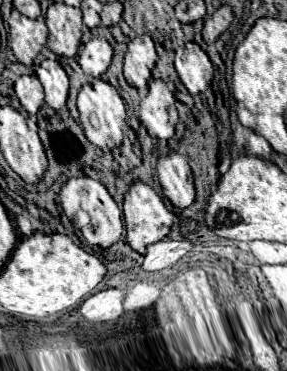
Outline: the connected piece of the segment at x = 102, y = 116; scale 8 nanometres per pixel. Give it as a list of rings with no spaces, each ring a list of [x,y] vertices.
[[[91,79],[87,85],[81,87],[77,95],[77,109],[79,109],[79,123],[83,127],[83,133],[95,147],[99,147],[101,151],[113,151],[115,147],[121,145],[127,131],[127,111],[121,95],[113,85],[101,79]]]

